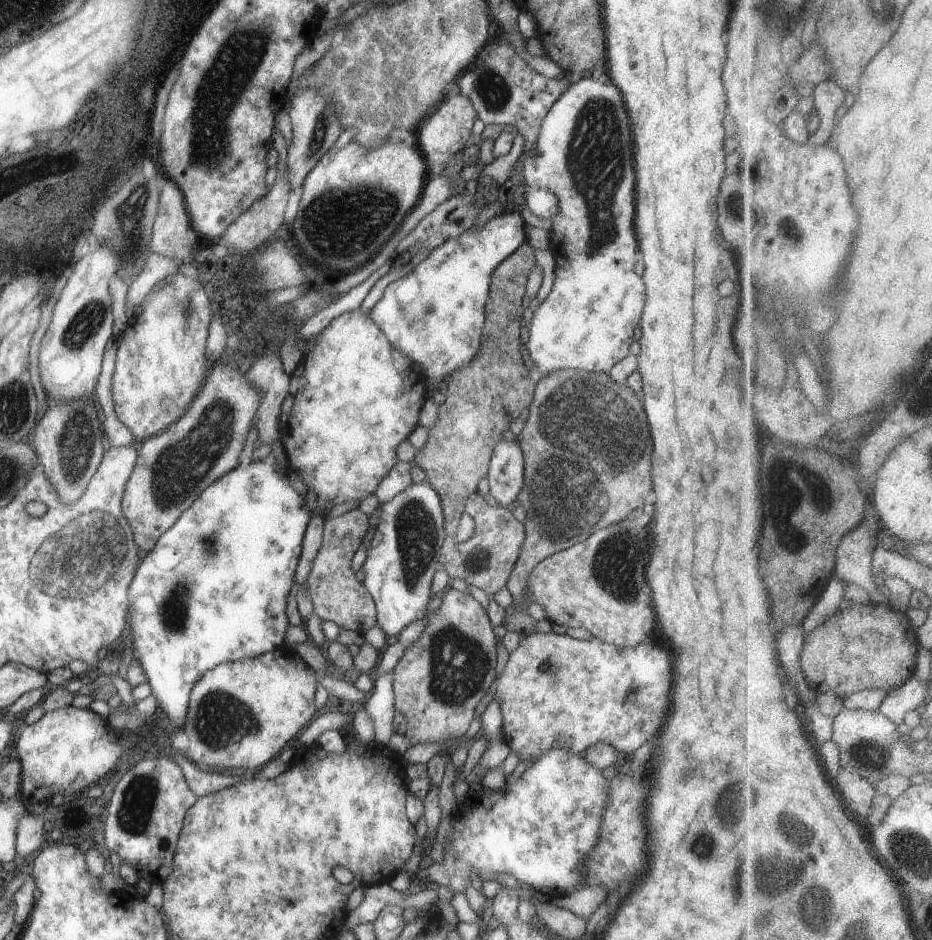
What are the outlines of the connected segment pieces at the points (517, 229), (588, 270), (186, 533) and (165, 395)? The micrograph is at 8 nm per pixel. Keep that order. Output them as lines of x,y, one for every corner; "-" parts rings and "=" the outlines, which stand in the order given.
514,207
501,216
492,217
485,225
465,230
458,238
449,238
434,248
410,274
391,282
382,298
369,310
370,318
382,329
392,346
420,366
421,374
428,380
428,394
440,391
444,377
469,365
479,352
492,273
523,242
528,243
524,225
519,209
=
582,77
578,82
570,85
556,99
552,108
541,122
536,146
529,150
526,160
523,162
522,174
524,183
532,189
545,188
556,195
559,200
558,212
551,218
553,225
549,232
549,250
555,256
555,279
550,294
538,309
533,313
531,322
528,324
530,335
528,336
526,356
536,363
536,372
532,372
532,381
535,382
552,371
558,369
584,369
595,373
609,374
609,370
616,366
623,358
630,354
630,344
634,342
634,330
638,326
642,310
644,310
646,293
643,278
634,272
634,264
638,260
639,246
634,236
634,158
632,158
632,136
628,126
628,114
624,108
624,100
620,89
614,84
600,84
591,77
=
271,459
251,462
244,468
237,466
235,469
228,471
198,496
192,506
187,508
176,520
176,524
160,536
156,546
148,552
142,562
139,562
129,586
129,601
131,602
129,613
132,627
130,634
131,647
135,650
135,656
146,673
151,686
151,694
156,697
159,708
163,711
163,719
168,731
176,729
176,732
178,732
183,729
187,719
191,690
194,688
197,679
207,670
220,663
254,658
256,655
267,653
273,648
284,645
284,635
289,625
286,617
287,596
290,588
292,588
292,580
294,580
295,570
299,563
304,533
312,509
310,496
304,497
294,490
294,486
288,480
288,472
280,472
276,463
=
173,275
172,282
157,292
149,292
141,304
142,314
134,321
131,335
119,342
115,369
112,376
112,393
118,420
133,434
136,443
160,434
174,424
197,397
210,372
206,348
209,326
213,320
210,310
208,284
186,277

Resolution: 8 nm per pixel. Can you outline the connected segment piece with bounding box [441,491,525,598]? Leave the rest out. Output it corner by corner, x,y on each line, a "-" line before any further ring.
478,491
469,494
469,497
465,498
465,511
474,519
475,528
470,539
461,543
456,542
452,551
444,556
441,566
444,566
449,578
464,578
468,585
472,584
472,586
484,590
490,598
507,585
511,570
518,560
521,544
525,539
525,525
522,520
518,520
512,514
511,508
500,505
491,507

